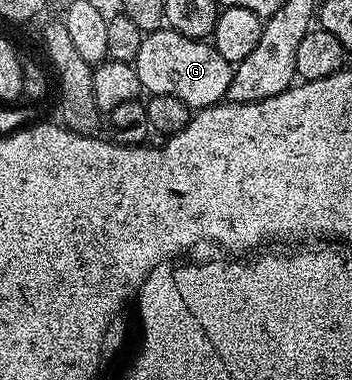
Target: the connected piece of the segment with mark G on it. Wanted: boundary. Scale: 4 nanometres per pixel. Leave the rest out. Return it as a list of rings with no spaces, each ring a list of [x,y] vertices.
[[[168,28],[148,31],[142,37],[135,65],[142,91],[150,95],[175,96],[175,100],[183,100],[183,104],[191,108],[218,105],[233,83],[234,63],[223,60],[213,45]]]

